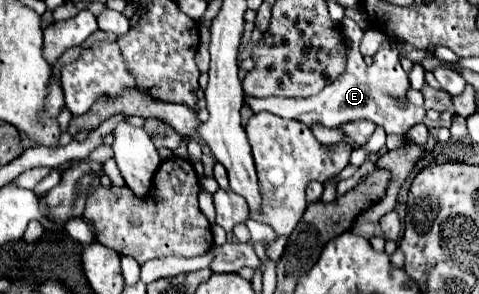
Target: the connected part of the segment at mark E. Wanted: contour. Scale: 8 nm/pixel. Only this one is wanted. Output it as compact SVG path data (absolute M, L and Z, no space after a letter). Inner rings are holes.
M343 17L341 21L341 31L347 41L347 69L341 73L331 85L327 85L319 95L315 97L305 97L305 99L285 99L285 97L267 97L267 99L255 99L255 97L245 97L247 105L253 111L269 111L279 117L287 119L299 119L307 125L321 123L323 127L337 127L347 121L355 119L371 119L377 125L381 125L387 133L395 135L405 135L413 125L421 123L423 117L423 107L409 105L405 103L405 89L409 85L409 77L403 71L397 55L397 43L385 41L383 49L373 59L373 65L365 65L363 55L359 50L361 29L357 23Z

